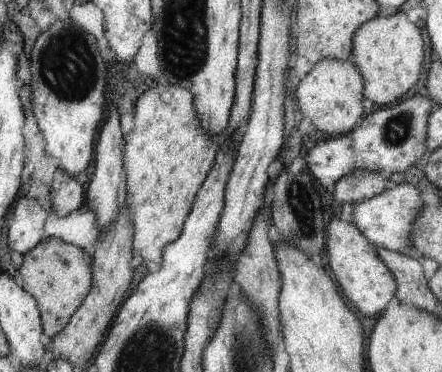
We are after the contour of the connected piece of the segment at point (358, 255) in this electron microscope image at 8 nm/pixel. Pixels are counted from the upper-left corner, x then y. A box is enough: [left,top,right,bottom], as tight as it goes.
[327,217,396,317]

